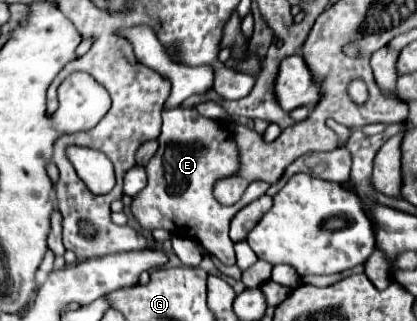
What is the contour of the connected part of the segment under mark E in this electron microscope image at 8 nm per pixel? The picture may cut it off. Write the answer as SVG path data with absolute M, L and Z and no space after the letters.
M179 106L163 112L159 144L159 150L145 166L147 186L131 200L133 218L141 228L149 232L163 228L171 234L193 238L205 246L209 254L217 256L225 266L235 264L233 240L229 238L229 222L243 206L265 194L269 184L263 180L253 180L237 204L221 206L213 198L211 190L219 178L225 178L239 168L237 148L229 130L221 122L203 118L193 108Z

